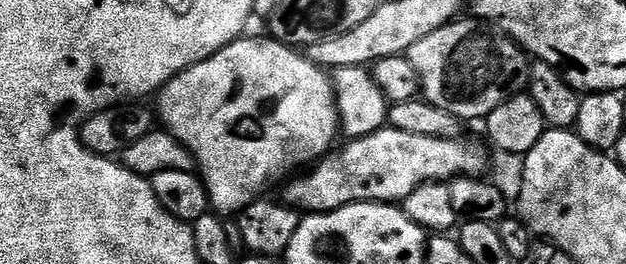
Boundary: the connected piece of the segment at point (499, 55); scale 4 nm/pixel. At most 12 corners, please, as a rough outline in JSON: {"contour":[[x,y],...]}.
{"contour":[[459,17],[412,45],[421,98],[463,121],[523,94],[510,36]]}

